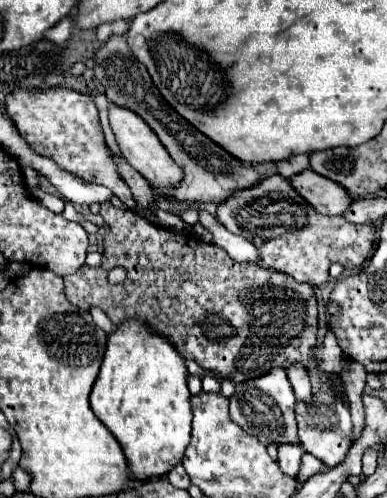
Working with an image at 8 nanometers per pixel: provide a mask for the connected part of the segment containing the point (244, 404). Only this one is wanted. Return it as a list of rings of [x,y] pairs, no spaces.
[[[272,367],[268,373],[236,385],[234,395],[230,397],[230,417],[244,431],[256,435],[264,445],[276,443],[298,443],[296,419],[294,419],[294,391],[286,377],[286,371]]]

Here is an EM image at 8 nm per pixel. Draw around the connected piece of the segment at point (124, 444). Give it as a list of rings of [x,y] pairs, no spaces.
[[[140,321],[136,325],[118,325],[108,339],[106,355],[100,367],[100,375],[90,393],[90,407],[94,415],[108,427],[108,431],[120,443],[130,477],[138,481],[150,481],[152,477],[166,475],[172,467],[176,467],[184,451],[190,443],[190,391],[186,385],[188,371],[184,367],[184,357],[164,341],[164,337],[156,337],[156,333],[148,333]]]

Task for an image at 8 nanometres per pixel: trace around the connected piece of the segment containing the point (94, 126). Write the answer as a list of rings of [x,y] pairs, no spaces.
[[[50,87],[50,89],[16,89],[6,95],[6,113],[16,123],[20,135],[28,145],[50,159],[60,167],[68,169],[72,175],[82,177],[84,181],[108,187],[128,209],[134,209],[134,197],[124,179],[116,173],[110,151],[104,143],[104,133],[98,121],[98,109],[92,97],[78,93],[68,87]]]

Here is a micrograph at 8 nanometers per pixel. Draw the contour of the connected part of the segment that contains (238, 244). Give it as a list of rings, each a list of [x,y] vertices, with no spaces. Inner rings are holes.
[[[198,207],[198,213],[200,213],[200,223],[214,235],[214,243],[218,247],[222,247],[234,261],[240,261],[240,263],[260,263],[260,257],[256,255],[256,247],[252,247],[244,237],[238,237],[238,235],[232,235],[226,227],[222,227],[214,215],[210,215],[206,211],[206,207]]]

